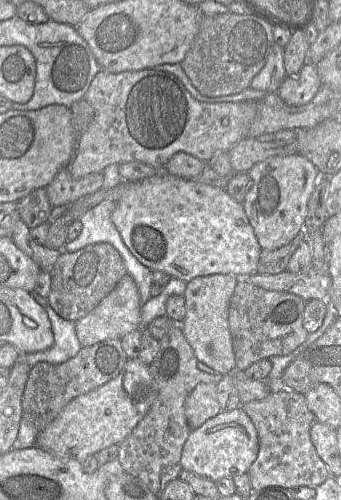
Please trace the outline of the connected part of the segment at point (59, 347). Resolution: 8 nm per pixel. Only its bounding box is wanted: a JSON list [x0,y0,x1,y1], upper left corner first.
[18,306,82,366]

